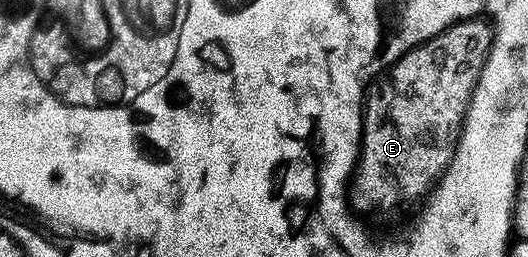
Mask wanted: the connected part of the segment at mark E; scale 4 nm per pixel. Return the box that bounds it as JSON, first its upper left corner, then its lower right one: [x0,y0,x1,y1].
[348,17,494,213]

